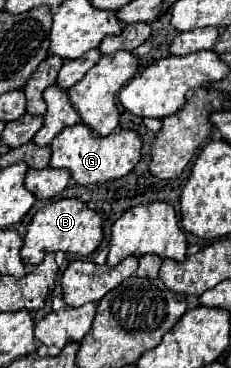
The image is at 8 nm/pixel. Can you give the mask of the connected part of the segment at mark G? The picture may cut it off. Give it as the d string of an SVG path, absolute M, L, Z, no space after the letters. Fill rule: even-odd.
M77 123L73 127L63 129L51 143L53 155L51 155L51 167L63 167L71 171L71 177L79 185L93 185L93 183L105 183L109 179L119 179L127 175L141 157L141 145L143 139L133 129L123 129L119 133L111 133L107 137L97 137L89 125Z

